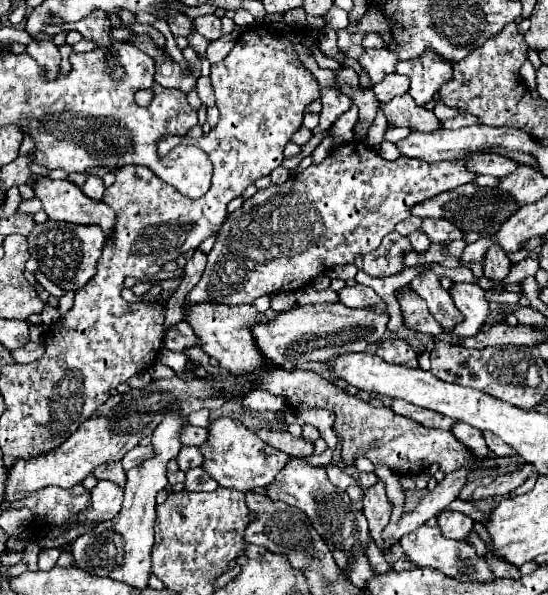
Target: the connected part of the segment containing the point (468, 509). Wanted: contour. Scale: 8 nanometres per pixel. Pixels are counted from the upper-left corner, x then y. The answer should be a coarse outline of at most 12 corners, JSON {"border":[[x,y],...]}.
{"border":[[461,500],[449,504],[445,510],[463,512],[477,522],[487,522],[489,514],[479,510],[473,500]]}

